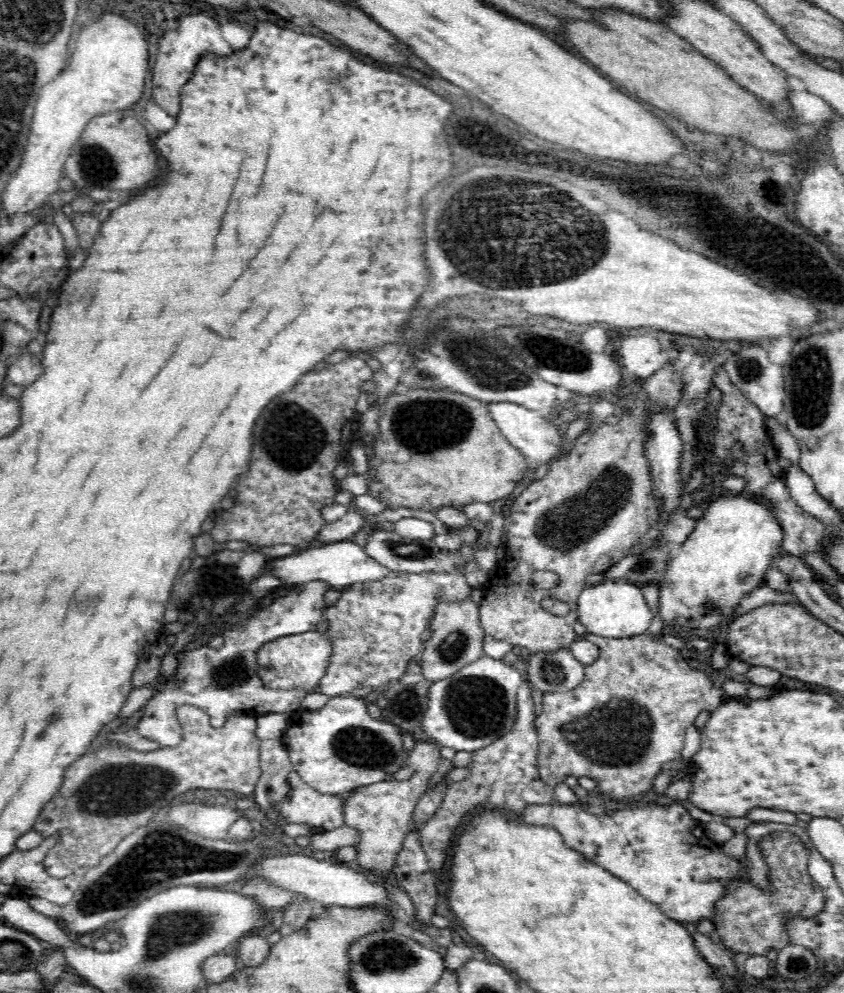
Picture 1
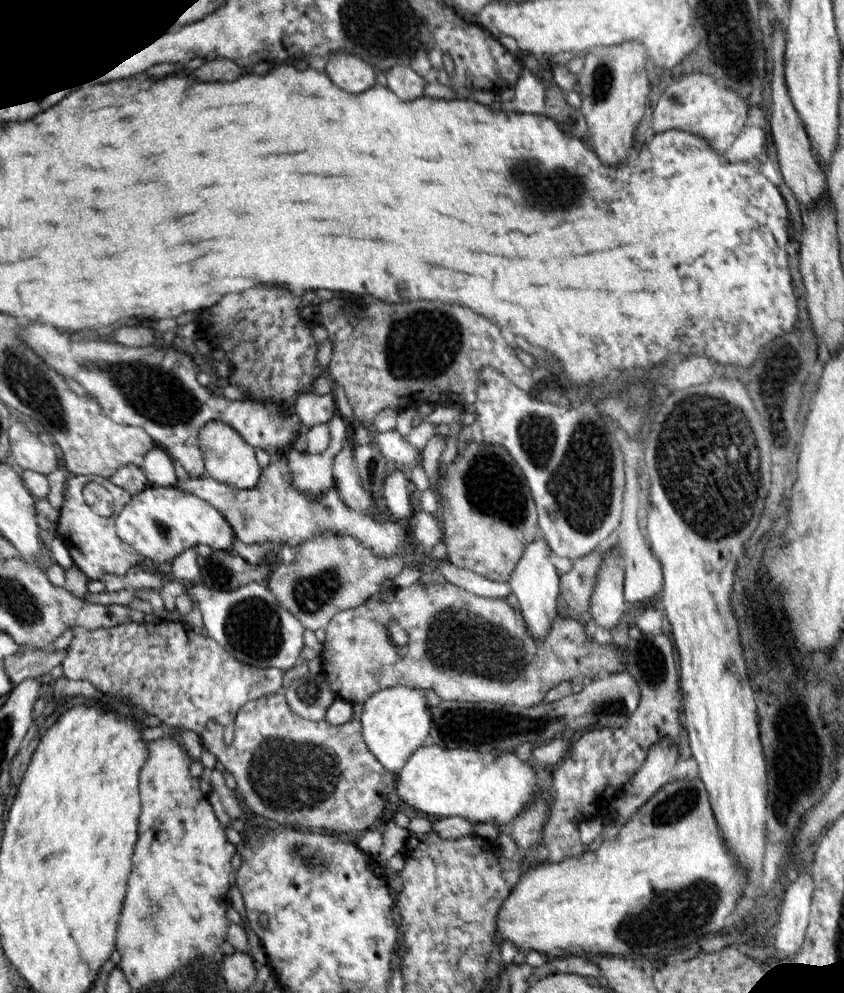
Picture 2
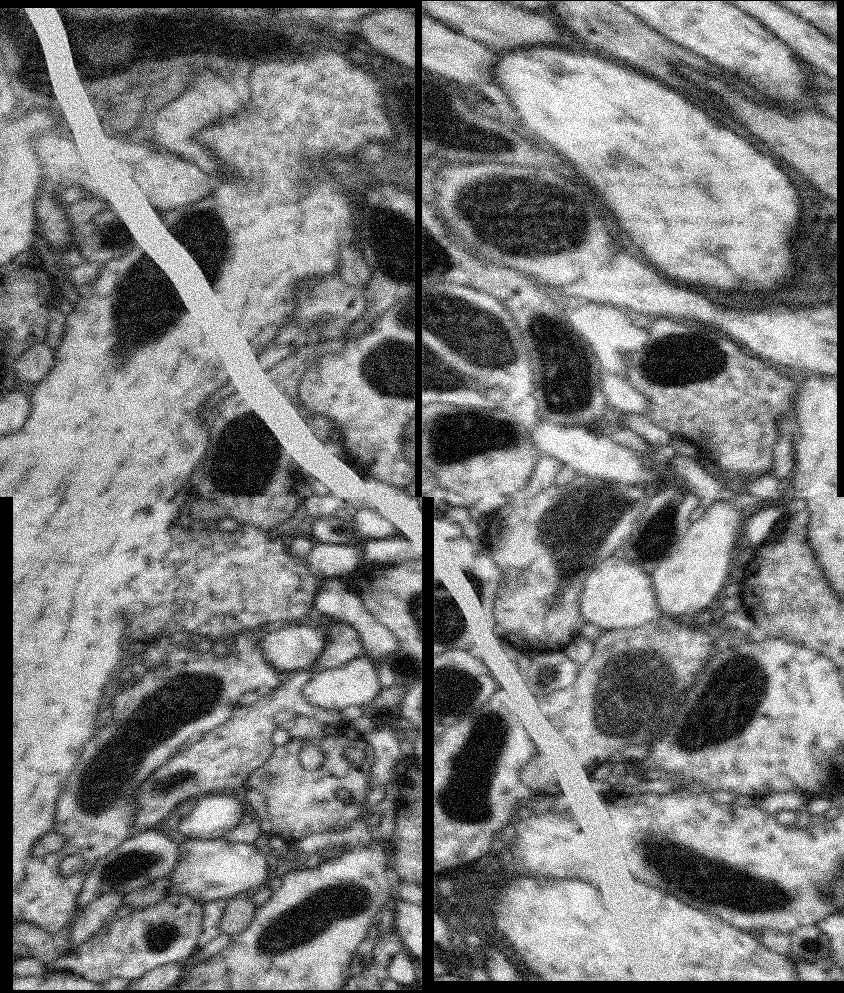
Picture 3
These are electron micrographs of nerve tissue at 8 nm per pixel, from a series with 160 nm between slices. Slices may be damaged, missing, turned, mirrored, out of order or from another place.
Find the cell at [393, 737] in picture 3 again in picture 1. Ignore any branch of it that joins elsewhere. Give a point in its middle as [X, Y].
[474, 709]

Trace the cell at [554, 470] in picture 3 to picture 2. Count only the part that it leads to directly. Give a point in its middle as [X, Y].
[469, 581]

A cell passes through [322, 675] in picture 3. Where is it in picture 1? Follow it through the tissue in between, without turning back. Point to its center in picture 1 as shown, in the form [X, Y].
[339, 748]

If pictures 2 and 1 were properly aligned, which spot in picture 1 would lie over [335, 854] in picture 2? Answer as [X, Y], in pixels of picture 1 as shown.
[711, 720]

